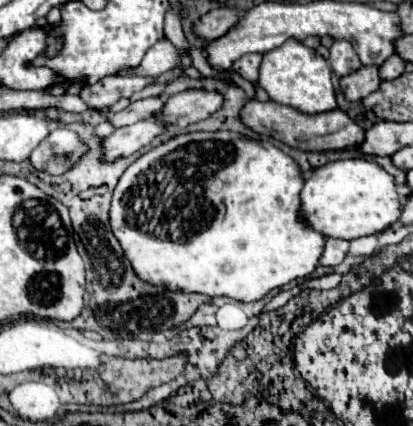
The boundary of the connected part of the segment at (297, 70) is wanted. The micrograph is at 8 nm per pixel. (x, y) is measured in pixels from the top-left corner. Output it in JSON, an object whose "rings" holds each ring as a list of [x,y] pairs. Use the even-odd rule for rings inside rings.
{"rings":[[[294,38],[262,56],[258,84],[268,92],[268,96],[274,102],[292,106],[304,114],[316,114],[316,112],[326,112],[336,108],[330,64],[316,50],[306,48],[302,42]]]}

